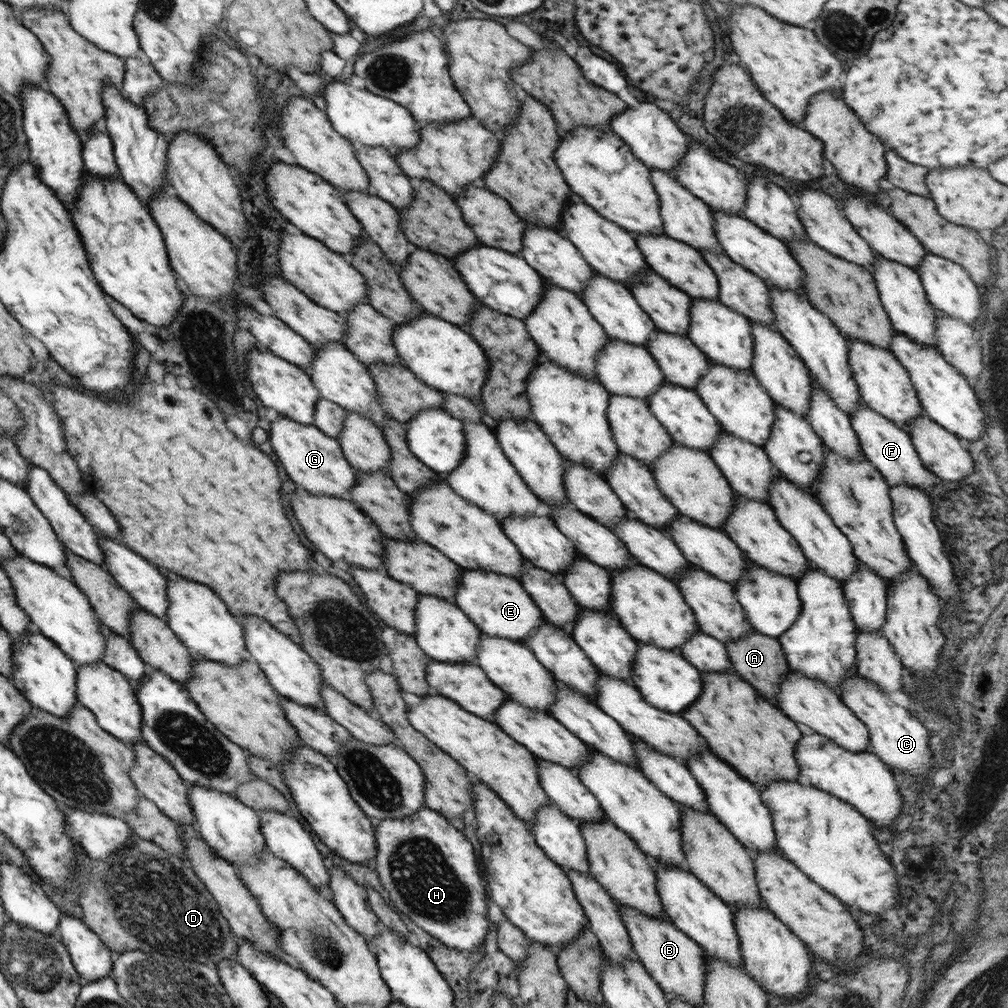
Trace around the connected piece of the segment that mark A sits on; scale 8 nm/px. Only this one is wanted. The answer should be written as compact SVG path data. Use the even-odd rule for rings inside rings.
M752 629L745 637L727 642L725 647L731 660L732 670L738 672L746 682L750 682L754 686L759 695L762 694L763 697L766 697L776 706L781 678L783 674L789 671L789 666L778 638L758 634Z

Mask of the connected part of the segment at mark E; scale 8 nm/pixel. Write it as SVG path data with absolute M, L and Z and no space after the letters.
M461 568L456 587L455 604L470 618L481 634L522 642L532 632L536 634L545 621L540 607L532 600L520 580L487 570Z

